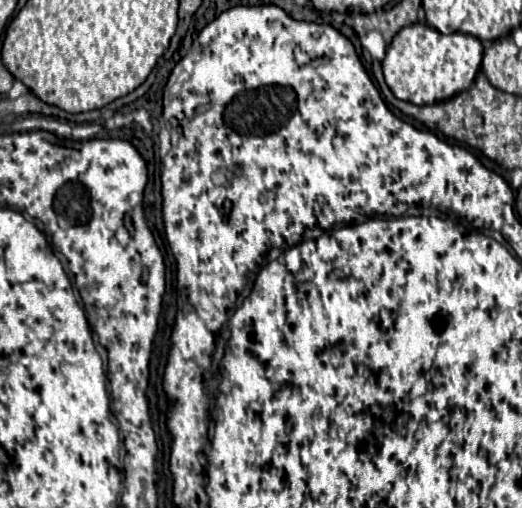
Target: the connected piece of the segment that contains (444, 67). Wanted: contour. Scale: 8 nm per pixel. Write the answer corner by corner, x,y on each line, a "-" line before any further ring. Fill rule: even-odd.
414,23
394,35
382,61
382,69
388,87
398,99
414,105
434,105
466,91
472,85
478,69
481,69
483,53
482,42
474,35
444,35
434,27

